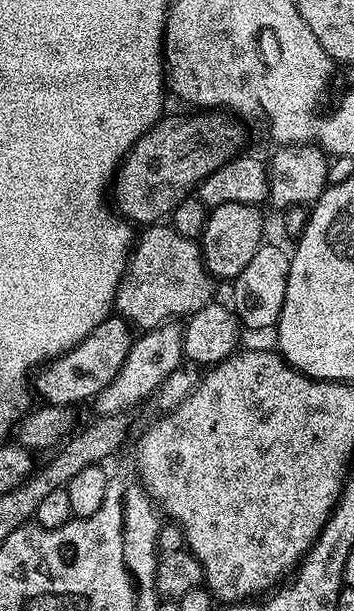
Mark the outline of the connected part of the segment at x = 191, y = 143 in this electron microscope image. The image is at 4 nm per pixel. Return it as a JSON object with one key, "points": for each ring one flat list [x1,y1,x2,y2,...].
{"points":[[221,112,189,113,193,114,162,117,121,162,113,179,111,198,116,213,130,223,157,224,168,219,204,178,242,153,246,127,240,121]]}

